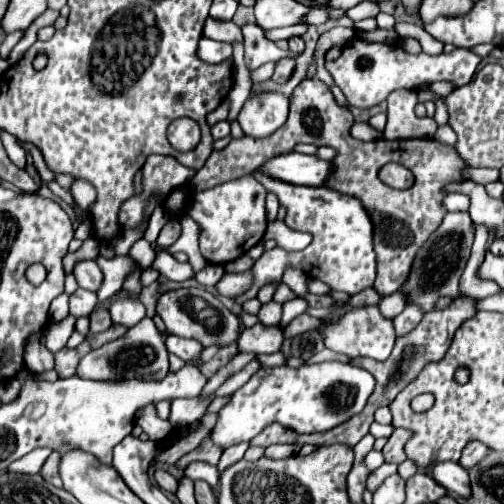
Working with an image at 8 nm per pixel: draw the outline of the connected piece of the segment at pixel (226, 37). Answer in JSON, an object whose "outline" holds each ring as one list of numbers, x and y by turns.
{"outline":[[212,17,206,19,203,35,227,43,232,43,234,39,242,39,240,29,232,21,220,21,220,19,212,19]]}

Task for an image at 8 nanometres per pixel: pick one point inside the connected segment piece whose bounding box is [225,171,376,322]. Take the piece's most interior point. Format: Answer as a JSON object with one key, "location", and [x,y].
{"location":[341,254]}

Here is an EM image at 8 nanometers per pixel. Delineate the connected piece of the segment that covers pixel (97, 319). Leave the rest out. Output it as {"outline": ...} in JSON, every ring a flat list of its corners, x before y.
{"outline":[[98,309,96,313,90,315,90,333,98,333,98,331,104,331,112,325,112,319,108,315,106,309]]}

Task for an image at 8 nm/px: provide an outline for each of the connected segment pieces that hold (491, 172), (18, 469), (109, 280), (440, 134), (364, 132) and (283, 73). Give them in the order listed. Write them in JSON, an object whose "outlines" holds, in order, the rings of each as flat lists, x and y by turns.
{"outlines":[[[470,168,464,171,464,177,476,183,486,185,491,181,500,179,500,171,491,168]],[[36,449,36,451,20,457,16,463,12,463,8,467,8,471,12,471,12,473,28,473,28,475,40,473,40,469,42,469,42,465,44,465,44,461,46,461,46,457,50,453,52,453,52,449]],[[116,255,112,259,104,259,104,257,96,257,104,279,102,285,98,289,98,301,104,301,108,297,112,297,116,291,122,289,126,277,136,269,136,261,130,255]],[[449,125,439,126,434,135,434,138,438,141,442,141,442,143,452,145,457,141,457,135]],[[354,123,352,129,350,129,350,135,354,139,360,139,360,141,374,141,374,139,382,137,382,133,372,129,368,123]],[[284,57,280,61,276,61,276,69,274,69,274,75,272,75,272,81,276,81,278,85,286,83,290,73,294,69,294,59,292,57]]]}

